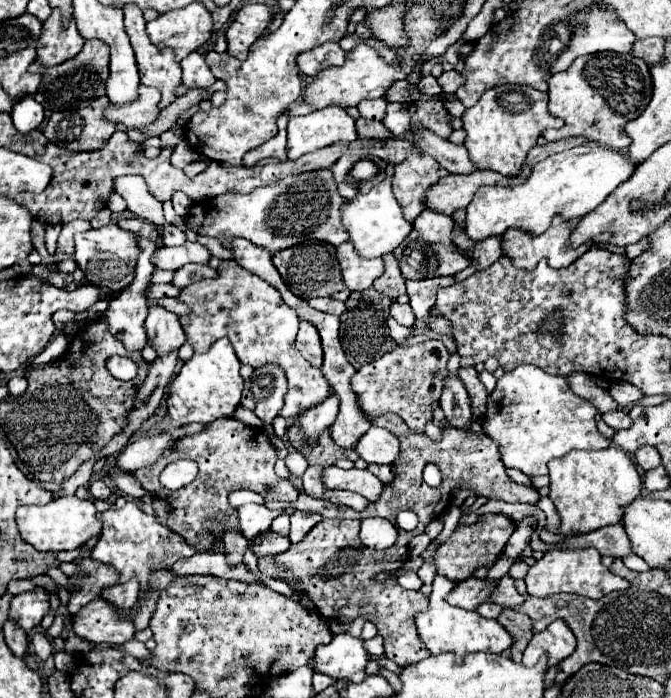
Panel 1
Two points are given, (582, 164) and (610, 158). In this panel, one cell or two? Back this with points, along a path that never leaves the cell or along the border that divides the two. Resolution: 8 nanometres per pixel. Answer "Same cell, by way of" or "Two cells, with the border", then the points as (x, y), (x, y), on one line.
Same cell, by way of (596, 161)

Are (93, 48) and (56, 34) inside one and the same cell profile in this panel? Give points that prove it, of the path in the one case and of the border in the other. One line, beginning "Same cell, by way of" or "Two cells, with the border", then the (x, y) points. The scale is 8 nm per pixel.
Two cells, with the border (37, 60), (40, 60), (48, 67), (62, 64), (64, 61), (75, 57), (82, 50), (85, 40)

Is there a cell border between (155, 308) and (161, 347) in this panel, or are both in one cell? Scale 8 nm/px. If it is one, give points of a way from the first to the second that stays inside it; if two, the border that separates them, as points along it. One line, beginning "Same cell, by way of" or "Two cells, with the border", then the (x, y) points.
Same cell, by way of (162, 328)

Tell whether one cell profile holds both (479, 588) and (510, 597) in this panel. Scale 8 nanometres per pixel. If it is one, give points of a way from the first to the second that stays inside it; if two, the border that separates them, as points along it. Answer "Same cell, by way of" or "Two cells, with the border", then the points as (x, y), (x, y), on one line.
Two cells, with the border (490, 600), (490, 597), (494, 594), (494, 591), (498, 586), (499, 580)

